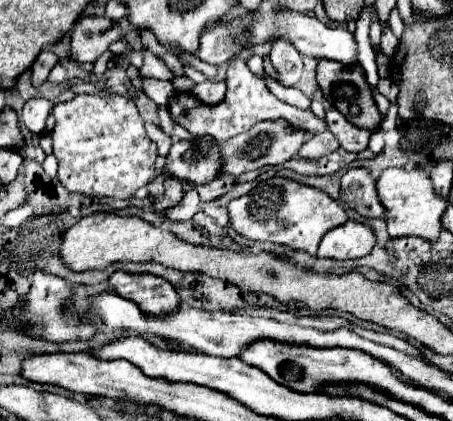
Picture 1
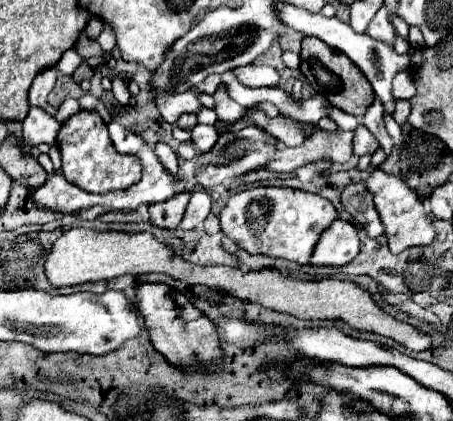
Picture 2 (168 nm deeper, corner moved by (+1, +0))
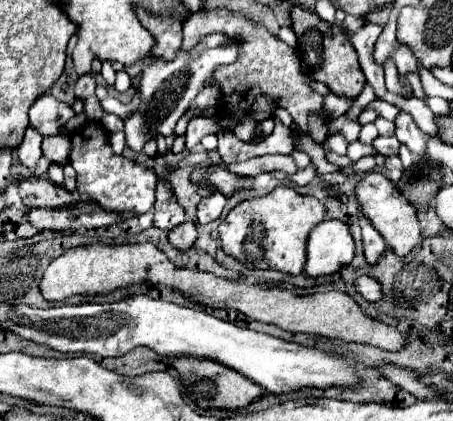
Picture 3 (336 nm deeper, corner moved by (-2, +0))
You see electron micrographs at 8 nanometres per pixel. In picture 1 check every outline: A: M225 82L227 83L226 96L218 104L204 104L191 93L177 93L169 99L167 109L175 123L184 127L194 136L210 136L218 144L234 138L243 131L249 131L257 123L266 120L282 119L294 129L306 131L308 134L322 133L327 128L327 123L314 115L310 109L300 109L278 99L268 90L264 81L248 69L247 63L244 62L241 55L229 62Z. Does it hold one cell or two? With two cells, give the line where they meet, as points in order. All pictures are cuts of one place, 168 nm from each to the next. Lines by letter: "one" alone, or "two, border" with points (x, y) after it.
A: one

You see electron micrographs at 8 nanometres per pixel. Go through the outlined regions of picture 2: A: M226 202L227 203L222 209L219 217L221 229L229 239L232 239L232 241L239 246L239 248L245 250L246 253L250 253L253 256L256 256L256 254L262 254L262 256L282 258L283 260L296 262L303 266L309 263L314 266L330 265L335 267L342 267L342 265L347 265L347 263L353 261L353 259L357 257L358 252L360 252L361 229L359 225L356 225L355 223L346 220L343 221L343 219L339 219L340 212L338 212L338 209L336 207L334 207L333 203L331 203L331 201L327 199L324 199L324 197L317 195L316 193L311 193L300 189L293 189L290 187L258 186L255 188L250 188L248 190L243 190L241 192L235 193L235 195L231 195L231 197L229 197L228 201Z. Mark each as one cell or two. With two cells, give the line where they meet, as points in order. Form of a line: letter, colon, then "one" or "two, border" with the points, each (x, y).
A: two, border (338, 218), (320, 235), (314, 244), (309, 262)

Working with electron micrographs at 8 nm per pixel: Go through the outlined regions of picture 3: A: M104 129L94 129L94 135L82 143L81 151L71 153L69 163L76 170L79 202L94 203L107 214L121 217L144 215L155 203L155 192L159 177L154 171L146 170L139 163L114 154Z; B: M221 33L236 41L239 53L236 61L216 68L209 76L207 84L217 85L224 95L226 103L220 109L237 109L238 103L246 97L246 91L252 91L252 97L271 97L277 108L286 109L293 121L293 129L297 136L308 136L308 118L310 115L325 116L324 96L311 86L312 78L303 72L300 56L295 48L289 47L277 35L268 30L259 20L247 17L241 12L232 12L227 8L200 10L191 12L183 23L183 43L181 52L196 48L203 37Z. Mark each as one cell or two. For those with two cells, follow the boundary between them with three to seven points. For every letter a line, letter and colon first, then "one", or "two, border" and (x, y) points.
A: one
B: one

